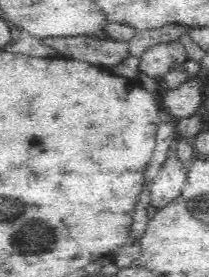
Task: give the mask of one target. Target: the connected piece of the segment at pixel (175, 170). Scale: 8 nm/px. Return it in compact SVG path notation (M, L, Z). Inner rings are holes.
M178 157L167 158L150 183L150 205L160 208L174 201L186 183L187 173L188 166Z

